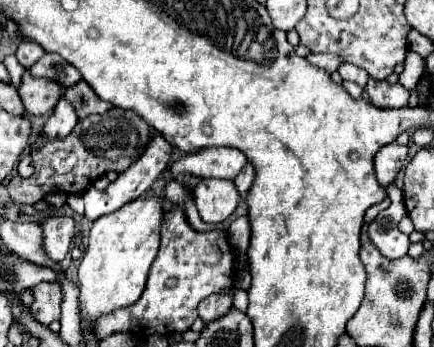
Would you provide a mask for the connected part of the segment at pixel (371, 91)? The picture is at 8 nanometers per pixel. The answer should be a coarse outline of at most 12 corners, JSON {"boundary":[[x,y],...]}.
{"boundary":[[369,80],[365,92],[377,108],[403,108],[409,92],[399,82]]}

